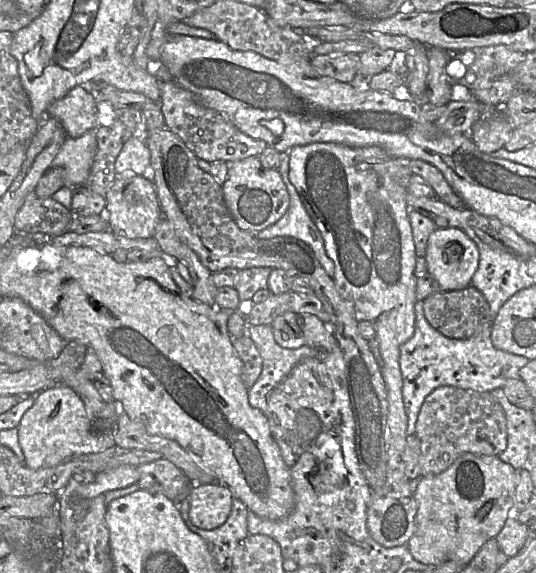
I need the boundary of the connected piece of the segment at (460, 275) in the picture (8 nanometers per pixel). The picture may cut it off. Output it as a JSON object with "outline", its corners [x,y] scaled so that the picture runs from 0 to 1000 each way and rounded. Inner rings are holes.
{"outline":[[[817,398],[799,415],[793,452],[797,476],[817,490],[825,508],[860,506],[881,492],[894,461],[894,436],[888,424],[864,401]]]}

